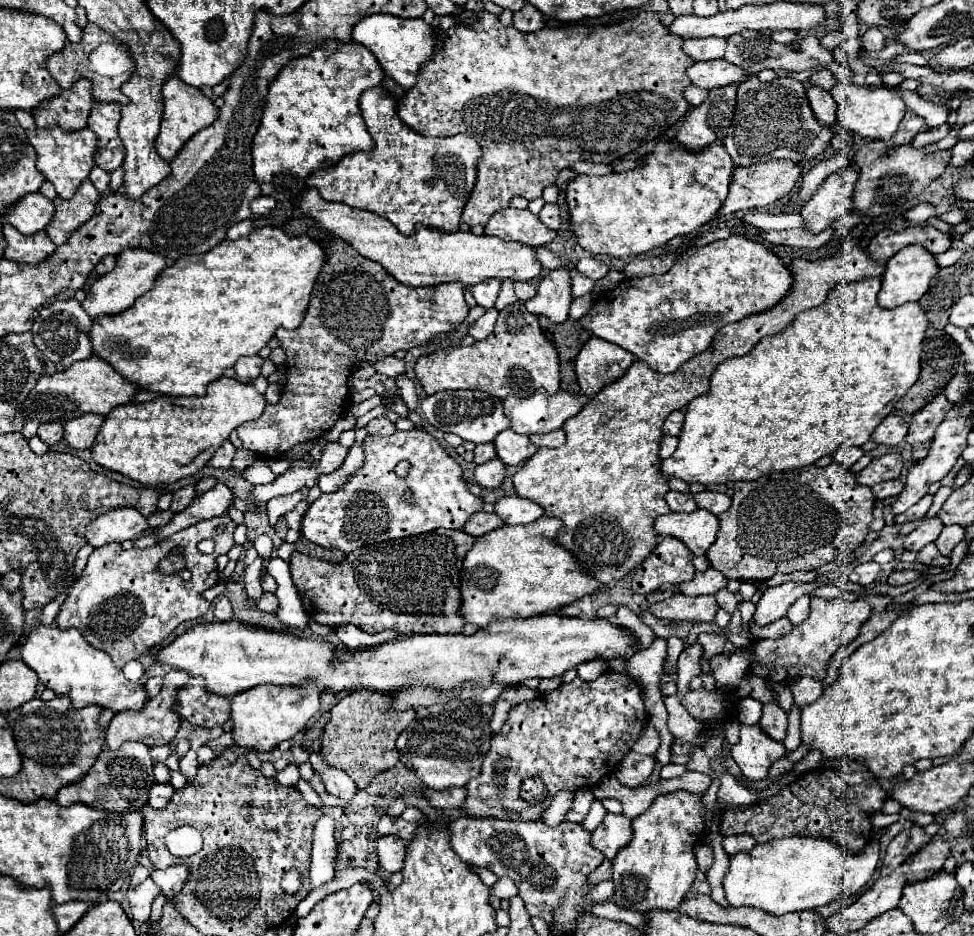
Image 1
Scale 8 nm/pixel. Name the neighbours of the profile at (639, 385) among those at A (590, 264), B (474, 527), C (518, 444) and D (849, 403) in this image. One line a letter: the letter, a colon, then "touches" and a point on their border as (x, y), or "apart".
A: apart
B: apart
C: touches (532, 456)
D: touches (776, 333)

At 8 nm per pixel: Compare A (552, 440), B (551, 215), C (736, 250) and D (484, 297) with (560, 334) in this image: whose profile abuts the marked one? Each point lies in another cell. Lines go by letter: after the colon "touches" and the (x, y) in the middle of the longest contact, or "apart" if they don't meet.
A: apart
B: apart
C: touches (585, 327)
D: apart

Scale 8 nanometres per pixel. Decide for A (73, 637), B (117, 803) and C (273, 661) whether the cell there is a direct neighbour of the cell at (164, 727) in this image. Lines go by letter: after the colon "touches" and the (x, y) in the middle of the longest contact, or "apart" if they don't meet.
A: touches (133, 709)
B: touches (124, 742)
C: touches (183, 670)

